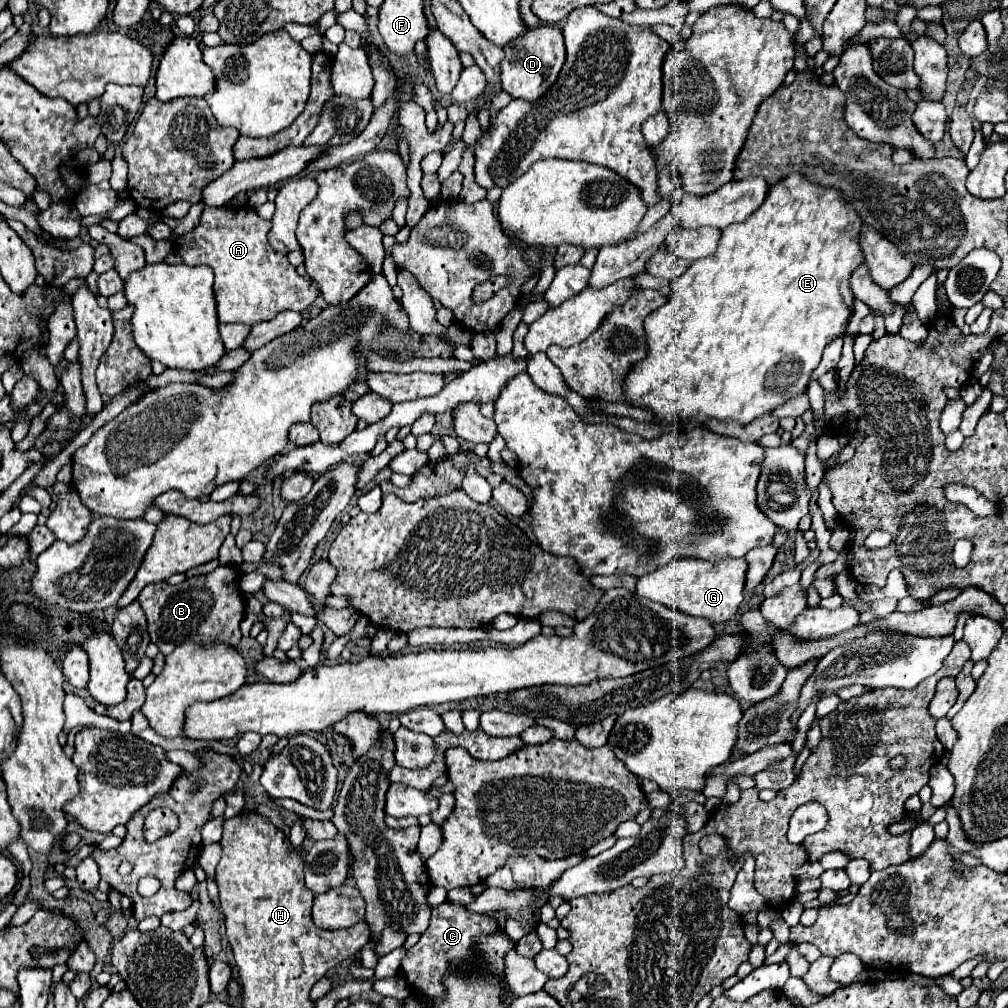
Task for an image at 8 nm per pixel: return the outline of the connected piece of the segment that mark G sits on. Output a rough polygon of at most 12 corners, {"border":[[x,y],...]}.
{"border":[[677,558],[635,594],[725,624],[745,600],[745,558]]}

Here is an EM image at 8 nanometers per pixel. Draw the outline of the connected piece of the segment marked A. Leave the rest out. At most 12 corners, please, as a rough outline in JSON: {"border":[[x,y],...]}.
{"border":[[205,206],[177,238],[215,270],[219,322],[303,312],[317,286],[253,208]]}

